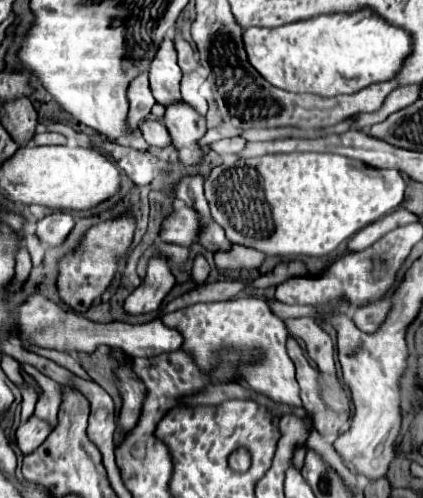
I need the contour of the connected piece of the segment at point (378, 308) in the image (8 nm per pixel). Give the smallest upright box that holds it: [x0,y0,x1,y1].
[354,298,390,332]

